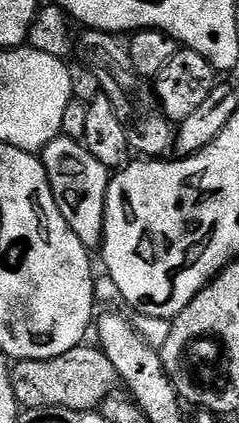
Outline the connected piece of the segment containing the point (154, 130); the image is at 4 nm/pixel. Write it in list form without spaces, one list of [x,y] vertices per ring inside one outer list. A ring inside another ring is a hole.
[[[85,29],[75,39],[75,55],[84,66],[90,67],[99,77],[101,94],[115,105],[115,113],[127,133],[130,152],[141,157],[165,157],[175,147],[175,124],[161,111],[161,102],[157,100],[154,84],[142,79],[140,73],[131,65],[128,46],[121,43],[116,34],[108,31]]]

